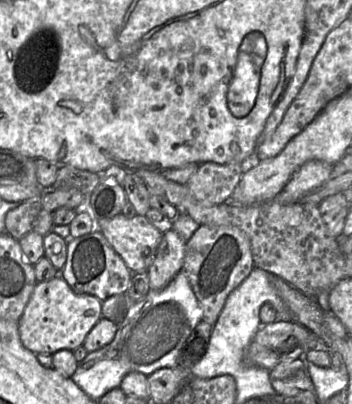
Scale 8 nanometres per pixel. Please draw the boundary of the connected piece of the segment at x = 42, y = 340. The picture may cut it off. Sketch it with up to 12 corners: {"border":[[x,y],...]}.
{"border":[[58,274],[35,285],[18,320],[35,354],[82,346],[102,301]]}

